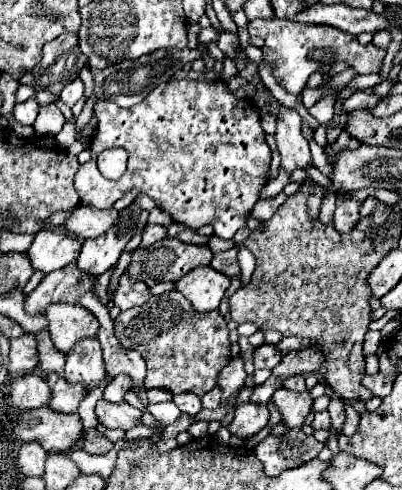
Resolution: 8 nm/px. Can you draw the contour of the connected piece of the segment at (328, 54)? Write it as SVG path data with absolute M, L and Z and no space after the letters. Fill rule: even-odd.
M273 17L273 19L255 19L249 23L249 27L253 27L253 31L249 29L249 33L257 31L255 35L265 39L263 59L269 65L273 65L273 75L277 83L293 95L299 95L303 91L311 73L319 71L319 67L333 65L337 61L345 61L359 74L379 73L383 67L385 49L379 49L373 43L361 45L355 35L331 29L327 25L299 25L299 21ZM253 25L257 25L257 29Z

